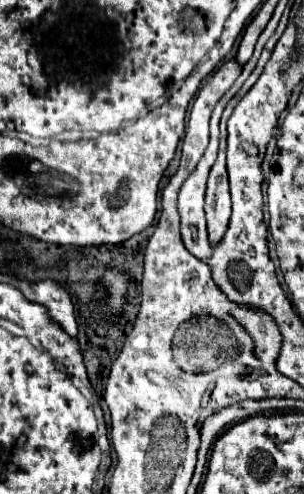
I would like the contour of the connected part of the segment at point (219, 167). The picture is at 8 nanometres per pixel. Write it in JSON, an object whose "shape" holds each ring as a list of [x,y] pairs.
{"shape":[[[248,79],[246,89],[240,89],[240,93],[228,103],[228,107],[222,113],[222,121],[220,121],[220,151],[208,177],[206,209],[204,209],[206,221],[208,221],[208,237],[212,245],[216,245],[222,239],[228,227],[228,219],[230,219],[230,189],[228,189],[228,175],[226,175],[226,121],[232,115],[236,103],[248,91],[250,81],[252,79]]]}

